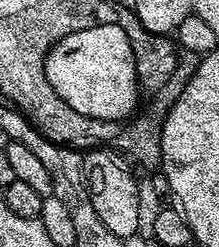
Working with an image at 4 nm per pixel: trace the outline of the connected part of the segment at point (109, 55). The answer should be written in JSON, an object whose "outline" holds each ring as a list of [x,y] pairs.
{"outline":[[[115,24],[83,28],[83,32],[73,32],[56,42],[45,58],[45,75],[61,99],[83,116],[120,123],[133,110],[133,89],[137,90],[139,85],[131,44]]]}

